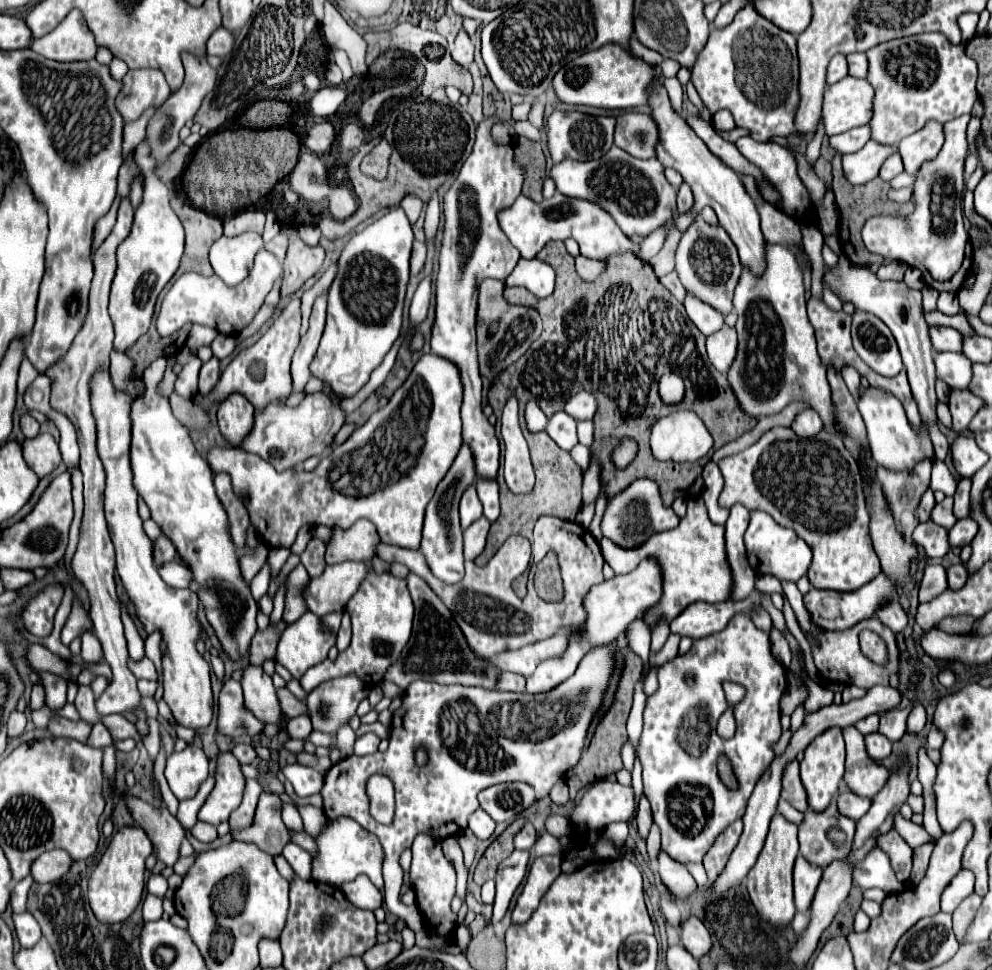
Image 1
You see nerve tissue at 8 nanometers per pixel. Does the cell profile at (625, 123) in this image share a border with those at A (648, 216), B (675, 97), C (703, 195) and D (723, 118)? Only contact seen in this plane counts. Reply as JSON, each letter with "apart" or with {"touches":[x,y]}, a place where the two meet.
{"A":{"touches":[632,154]},"B":"apart","C":{"touches":[657,133]},"D":"apart"}

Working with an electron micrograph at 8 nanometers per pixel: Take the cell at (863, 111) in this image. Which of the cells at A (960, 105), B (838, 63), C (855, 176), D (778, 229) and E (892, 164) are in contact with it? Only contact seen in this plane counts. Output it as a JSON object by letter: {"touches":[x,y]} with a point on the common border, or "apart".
{"A":{"touches":[872,99]},"B":{"touches":[838,81]},"C":"apart","D":"apart","E":"apart"}

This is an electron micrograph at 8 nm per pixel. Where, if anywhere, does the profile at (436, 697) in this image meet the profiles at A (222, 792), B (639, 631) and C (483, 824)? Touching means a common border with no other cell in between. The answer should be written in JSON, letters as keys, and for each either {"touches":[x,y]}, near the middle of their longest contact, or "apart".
{"A":"apart","B":{"touches":[628,637]},"C":{"touches":[470,815]}}

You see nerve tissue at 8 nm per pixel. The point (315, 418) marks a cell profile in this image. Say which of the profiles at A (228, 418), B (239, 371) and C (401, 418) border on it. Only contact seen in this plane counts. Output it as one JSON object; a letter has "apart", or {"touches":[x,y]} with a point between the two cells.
{"A":{"touches":[250,429]},"B":{"touches":[268,404]},"C":{"touches":[266,461]}}

